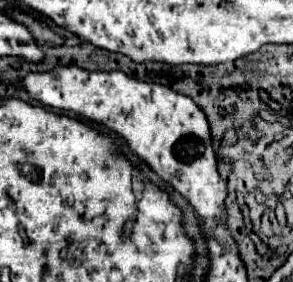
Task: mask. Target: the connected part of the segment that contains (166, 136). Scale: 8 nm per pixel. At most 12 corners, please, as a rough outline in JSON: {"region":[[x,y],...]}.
{"region":[[77,65],[17,87],[123,137],[189,201],[225,217],[205,113],[165,85]]}

